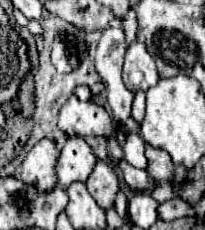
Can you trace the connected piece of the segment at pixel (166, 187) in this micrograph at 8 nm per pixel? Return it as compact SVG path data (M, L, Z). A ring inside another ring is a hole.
M163 183L162 185L157 185L152 190L151 196L159 203L162 203L176 197L176 194L174 193L170 183Z

